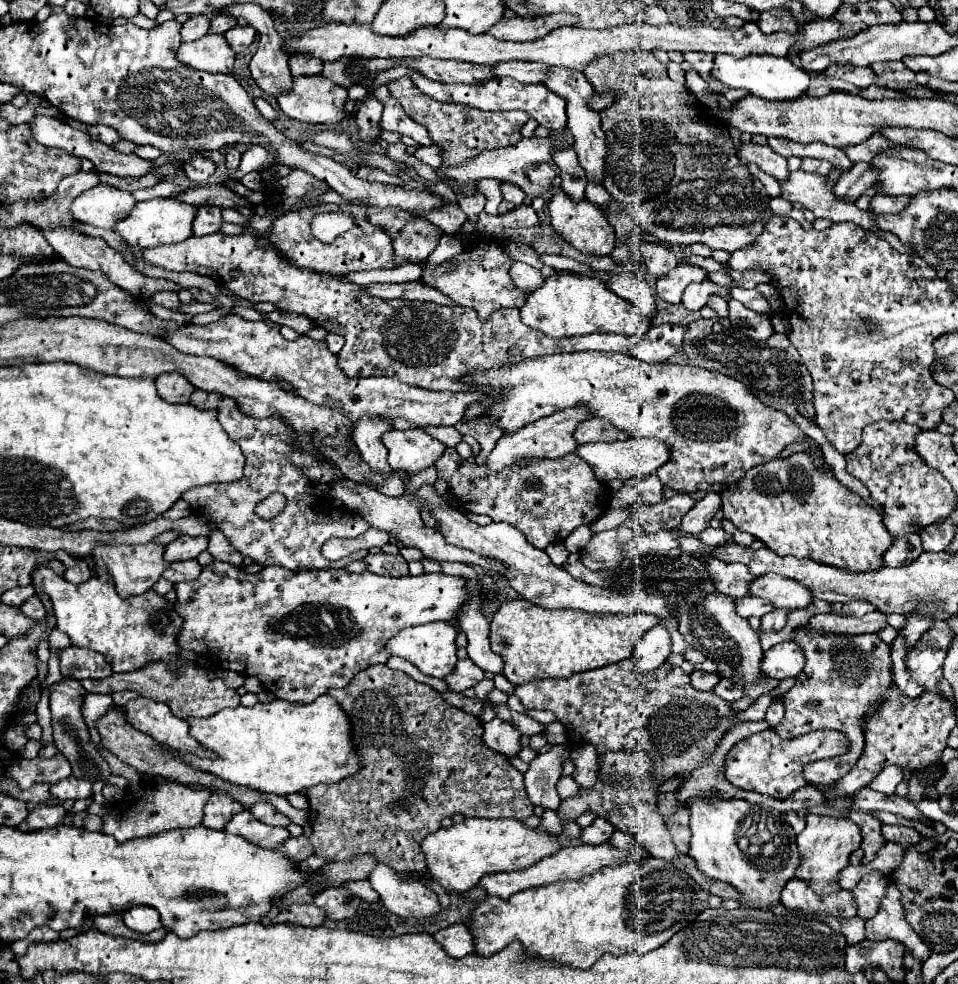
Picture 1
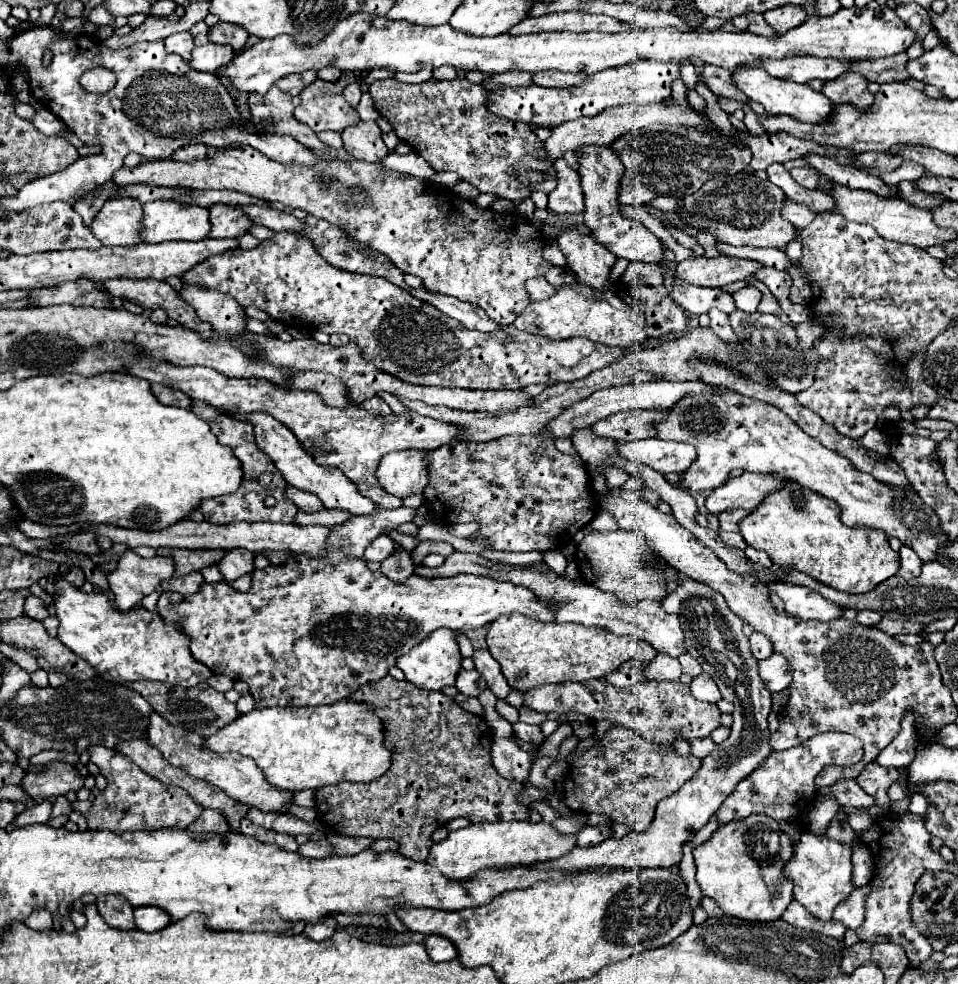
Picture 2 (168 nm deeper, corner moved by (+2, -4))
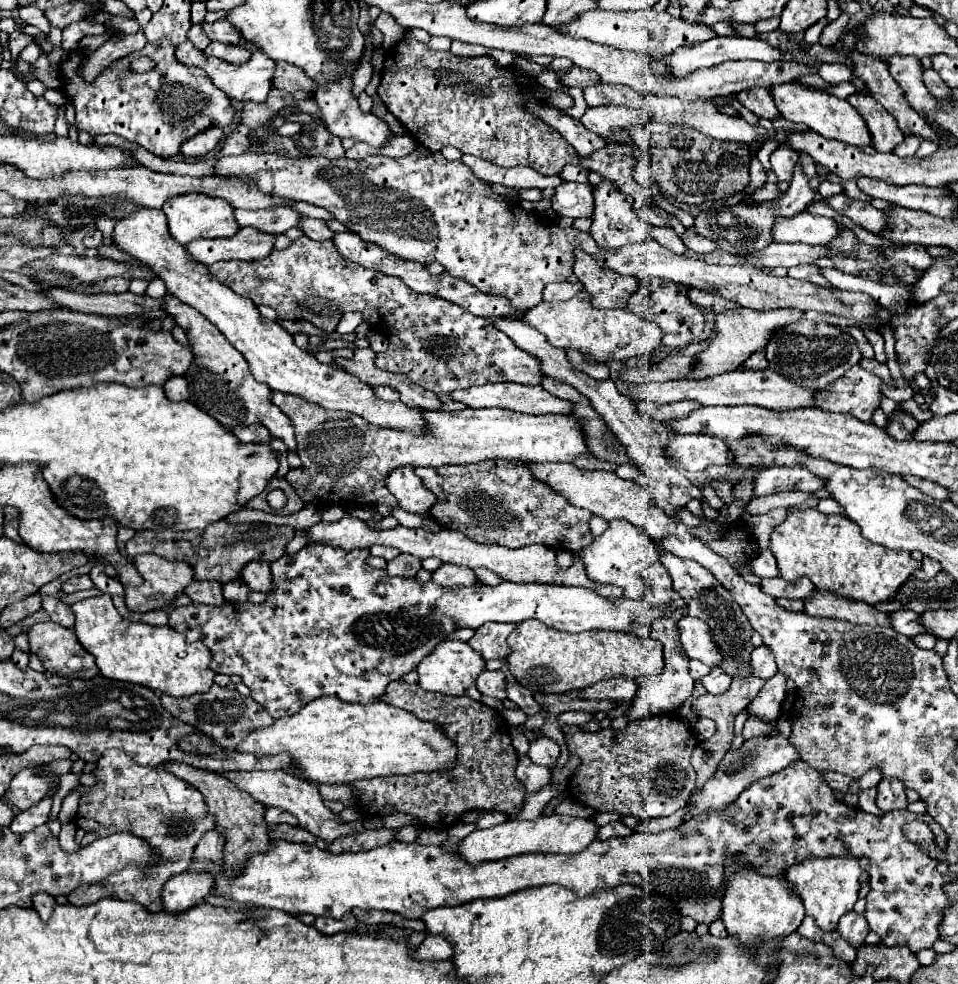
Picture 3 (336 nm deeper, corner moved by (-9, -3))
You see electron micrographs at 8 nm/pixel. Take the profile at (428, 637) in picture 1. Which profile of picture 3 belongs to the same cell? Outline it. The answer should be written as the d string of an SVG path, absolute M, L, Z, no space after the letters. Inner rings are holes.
M446 639L434 647L434 651L424 657L424 661L416 667L418 685L426 691L438 691L444 695L466 695L474 701L482 699L482 693L476 689L476 677L484 671L484 659L464 641Z

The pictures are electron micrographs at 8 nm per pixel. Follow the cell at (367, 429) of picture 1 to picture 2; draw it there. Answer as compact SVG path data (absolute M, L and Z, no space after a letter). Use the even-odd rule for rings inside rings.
M373 396L373 398L369 398L369 400L363 400L359 406L365 408L365 410L371 410L371 412L375 412L375 414L381 414L381 416L391 414L391 408L387 406L387 402L385 402L381 396Z

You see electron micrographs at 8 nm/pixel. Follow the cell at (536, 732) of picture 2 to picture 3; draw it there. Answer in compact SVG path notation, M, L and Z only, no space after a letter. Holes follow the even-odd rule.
M538 737L536 741L530 743L528 757L538 765L552 767L556 763L558 755L560 755L560 745L550 737Z

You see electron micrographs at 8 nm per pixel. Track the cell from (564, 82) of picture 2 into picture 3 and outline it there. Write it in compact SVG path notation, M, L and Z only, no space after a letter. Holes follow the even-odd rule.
M594 83L584 87L584 99L588 105L628 105L628 107L642 107L644 97L630 87L616 85L616 83Z

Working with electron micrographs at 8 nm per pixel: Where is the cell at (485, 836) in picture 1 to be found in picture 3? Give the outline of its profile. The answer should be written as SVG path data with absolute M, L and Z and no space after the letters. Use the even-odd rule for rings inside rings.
M540 815L532 821L504 821L490 829L476 829L462 839L458 855L470 865L478 865L482 861L498 861L512 855L538 853L540 849L554 849L552 853L580 853L596 839L596 833L598 825L592 819L578 819L568 815Z

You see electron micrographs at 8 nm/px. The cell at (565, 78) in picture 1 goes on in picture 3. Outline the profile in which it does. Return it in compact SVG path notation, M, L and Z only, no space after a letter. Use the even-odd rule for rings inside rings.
M604 179L600 185L594 187L594 215L592 215L590 233L596 245L600 245L602 249L620 249L620 247L650 239L648 231L650 231L648 223L634 213L632 205L624 199L624 195L620 195L620 189L616 187L616 183L612 183L610 179Z

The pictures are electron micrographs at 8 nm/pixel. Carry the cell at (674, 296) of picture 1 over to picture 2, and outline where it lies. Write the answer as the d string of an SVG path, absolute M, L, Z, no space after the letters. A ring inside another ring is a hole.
M717 256L717 258L689 258L677 264L675 276L689 284L697 286L711 286L719 288L725 284L733 284L739 280L749 278L759 268L761 262L747 260L747 258L731 258L731 256Z

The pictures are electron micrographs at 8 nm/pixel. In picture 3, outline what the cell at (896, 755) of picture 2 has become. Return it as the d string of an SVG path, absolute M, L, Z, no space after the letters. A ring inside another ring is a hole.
M872 769L872 771L868 771L866 775L862 775L862 777L858 779L858 785L860 785L862 789L866 789L866 787L876 787L876 785L880 783L880 779L882 779L880 769Z

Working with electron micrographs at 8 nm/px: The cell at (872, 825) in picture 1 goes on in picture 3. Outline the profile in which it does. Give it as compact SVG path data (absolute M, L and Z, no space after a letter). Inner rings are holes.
M870 787L870 789L864 789L862 793L860 793L860 809L862 811L868 811L868 813L872 813L872 815L884 815L884 811L880 811L878 807L876 807L876 787Z

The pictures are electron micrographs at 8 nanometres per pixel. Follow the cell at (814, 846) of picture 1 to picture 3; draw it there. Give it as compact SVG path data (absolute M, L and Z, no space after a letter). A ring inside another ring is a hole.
M826 857L826 859L806 859L804 863L792 865L786 869L786 879L794 883L796 893L802 897L806 907L806 915L816 919L816 925L824 931L834 931L838 927L838 919L852 911L858 891L860 891L860 875L862 867L856 857Z

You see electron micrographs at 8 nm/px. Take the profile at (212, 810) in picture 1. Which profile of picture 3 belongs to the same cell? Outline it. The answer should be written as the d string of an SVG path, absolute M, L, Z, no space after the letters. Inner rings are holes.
M212 829L204 835L204 839L200 839L200 843L196 845L194 857L200 861L222 861L222 851L224 851L224 833L220 829Z

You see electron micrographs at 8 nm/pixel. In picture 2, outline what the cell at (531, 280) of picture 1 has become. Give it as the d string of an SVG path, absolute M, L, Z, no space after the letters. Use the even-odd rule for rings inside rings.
M533 278L527 282L525 288L527 288L531 300L547 300L555 294L555 288L545 278Z

